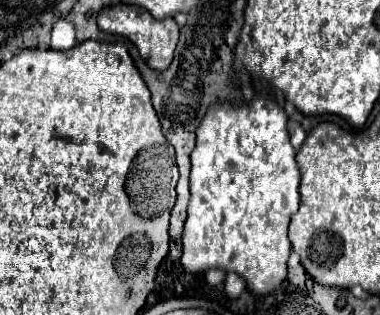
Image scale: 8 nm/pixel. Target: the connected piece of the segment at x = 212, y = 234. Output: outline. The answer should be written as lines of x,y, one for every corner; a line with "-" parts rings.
255,95
249,105
213,105
197,127
197,145
191,153
191,199
183,231
183,269
187,273
203,273
207,269
233,271
245,279
247,288
257,297
277,291
287,279
287,259
291,255
287,227
291,215
299,209
299,179
295,149
287,133
287,115
277,101

